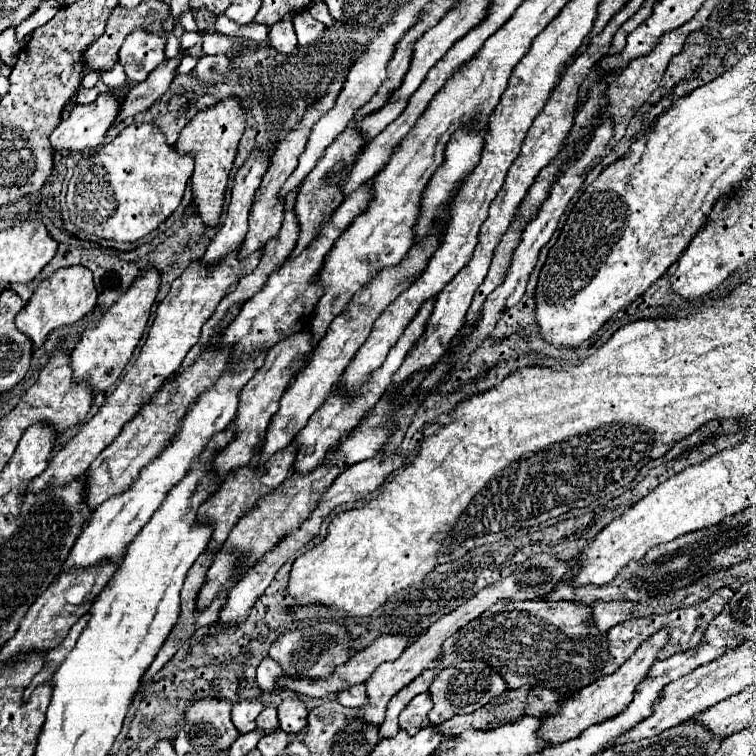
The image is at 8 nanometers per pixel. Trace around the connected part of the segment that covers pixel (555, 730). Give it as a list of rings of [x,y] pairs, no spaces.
[[[660,628],[656,634],[652,634],[648,640],[644,640],[638,650],[610,676],[602,676],[598,678],[596,682],[592,682],[590,686],[582,688],[578,694],[574,694],[574,698],[570,698],[556,716],[552,718],[546,718],[544,724],[542,724],[542,738],[548,740],[550,744],[560,744],[560,742],[566,742],[570,738],[576,738],[582,730],[586,730],[588,726],[592,724],[598,724],[598,722],[604,722],[616,714],[620,714],[628,702],[632,700],[634,696],[634,690],[636,686],[646,678],[646,674],[650,672],[650,666],[658,660],[658,652],[662,650],[662,646],[666,646],[670,638],[670,628]]]

